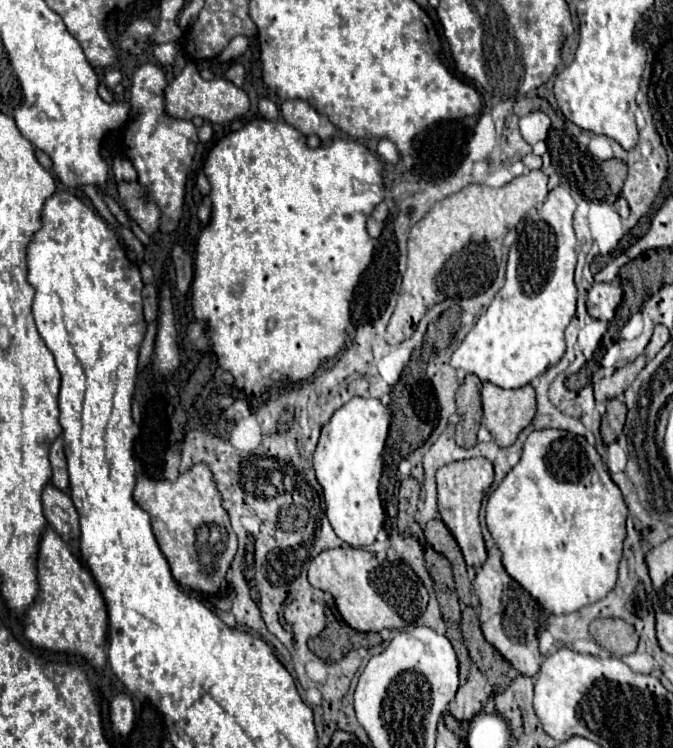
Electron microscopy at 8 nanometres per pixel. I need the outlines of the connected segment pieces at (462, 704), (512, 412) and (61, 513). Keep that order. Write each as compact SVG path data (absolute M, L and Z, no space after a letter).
M472 668L468 682L459 686L454 702L450 703L449 712L456 720L470 721L488 702L490 684L478 668Z
M484 382L482 406L484 424L492 432L498 446L510 446L534 418L534 388L528 384L516 390L504 390L492 382Z
M48 484L42 492L42 502L44 502L44 516L54 526L58 536L64 542L70 542L80 536L80 524L78 524L78 512L72 504L72 498Z

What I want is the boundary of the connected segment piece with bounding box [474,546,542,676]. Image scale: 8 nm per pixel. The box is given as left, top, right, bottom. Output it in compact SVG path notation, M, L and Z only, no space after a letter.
M492 546L488 558L474 578L474 592L480 600L480 628L484 638L524 676L534 676L540 670L542 654L536 638L534 608L536 600L514 580L502 566L500 550Z

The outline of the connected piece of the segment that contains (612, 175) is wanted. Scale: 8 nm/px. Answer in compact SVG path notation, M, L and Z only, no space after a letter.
M604 160L602 162L602 172L606 176L606 182L610 184L610 190L614 194L618 194L622 190L622 184L626 180L626 174L628 174L628 166L622 162L622 160Z

